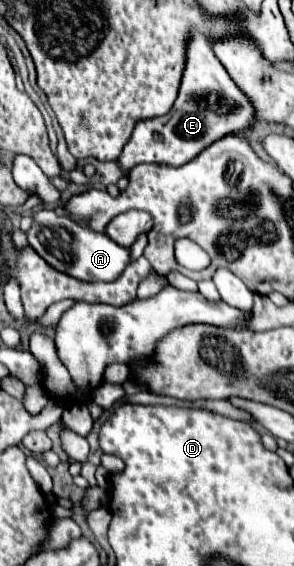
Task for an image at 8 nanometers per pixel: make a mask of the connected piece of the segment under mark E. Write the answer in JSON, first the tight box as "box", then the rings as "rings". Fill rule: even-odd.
{"box":[119,27,253,171],"rings":[[[191,27],[185,51],[185,71],[175,105],[165,117],[155,117],[137,123],[129,143],[125,145],[119,157],[119,163],[127,171],[139,163],[163,163],[173,167],[185,165],[213,141],[249,127],[251,119],[253,107],[249,99],[231,81],[225,67],[213,55],[207,39],[195,27]]]}

